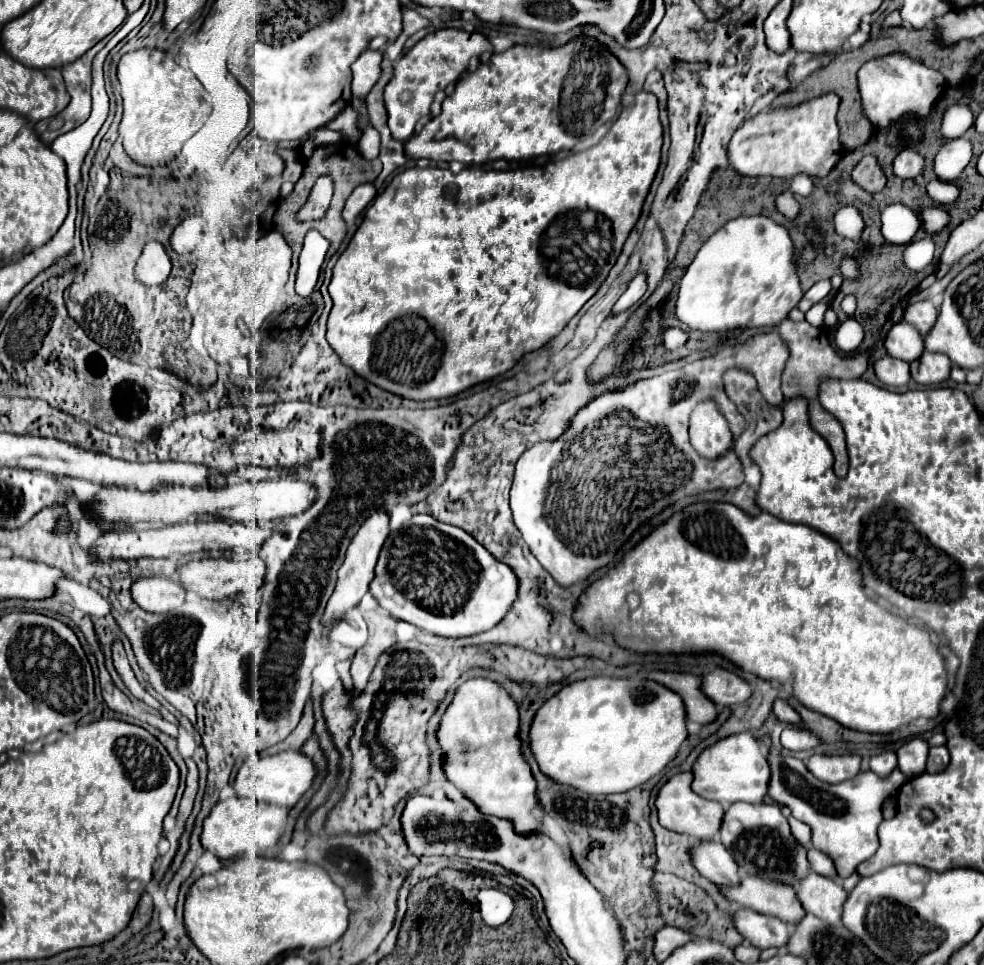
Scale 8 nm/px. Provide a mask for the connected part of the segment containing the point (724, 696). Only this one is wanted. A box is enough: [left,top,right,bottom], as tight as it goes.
[703,668,751,706]

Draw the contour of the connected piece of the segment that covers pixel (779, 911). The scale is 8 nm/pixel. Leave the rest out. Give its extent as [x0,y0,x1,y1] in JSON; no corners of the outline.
[719,878,805,930]

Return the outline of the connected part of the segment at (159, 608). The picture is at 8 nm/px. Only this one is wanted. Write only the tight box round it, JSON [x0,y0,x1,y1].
[131,578,185,612]

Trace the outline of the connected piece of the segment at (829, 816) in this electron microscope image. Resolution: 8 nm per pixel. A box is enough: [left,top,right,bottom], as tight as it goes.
[769,754,905,878]

